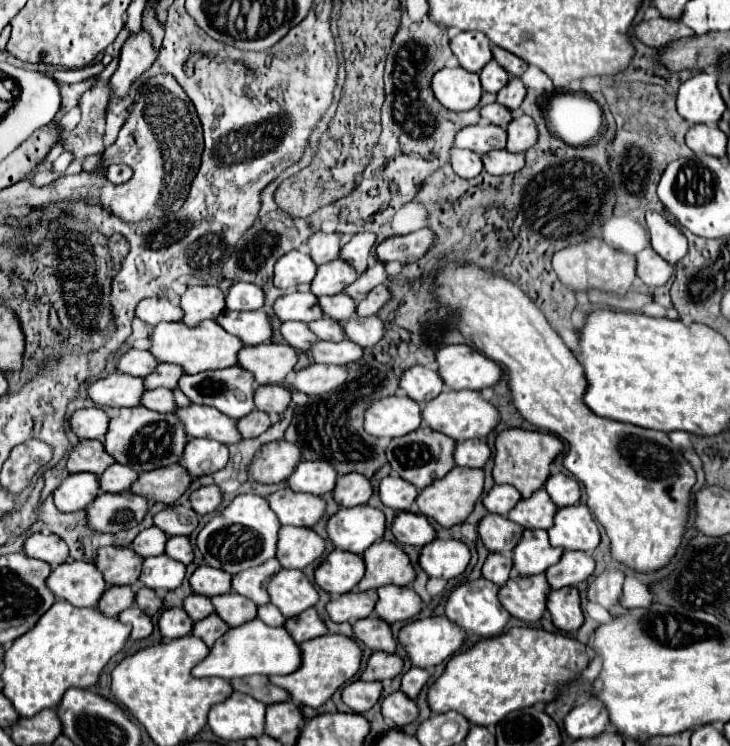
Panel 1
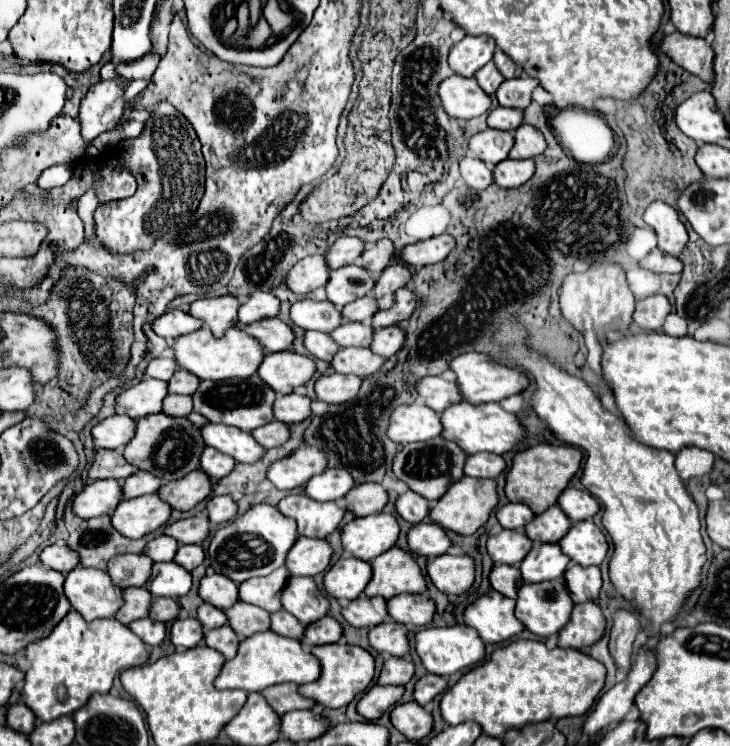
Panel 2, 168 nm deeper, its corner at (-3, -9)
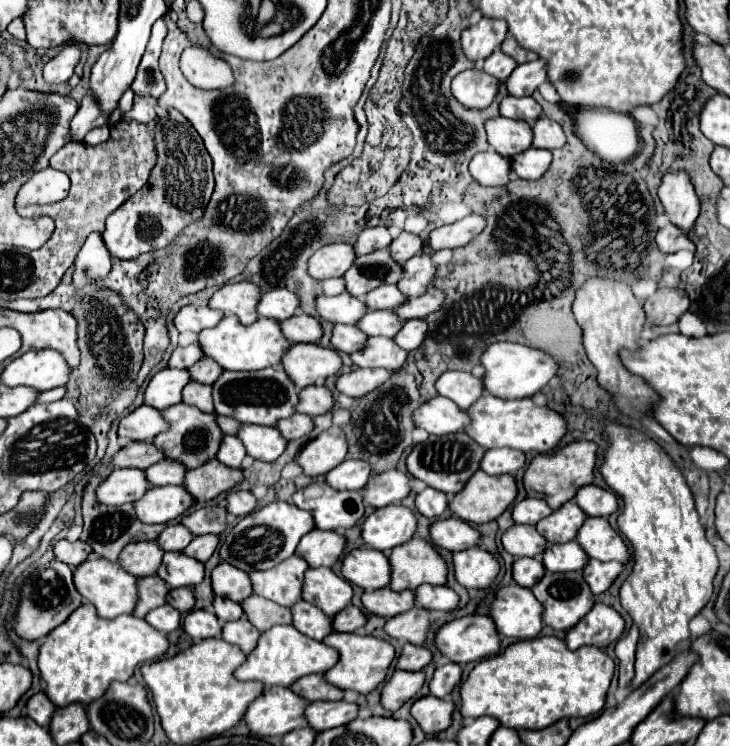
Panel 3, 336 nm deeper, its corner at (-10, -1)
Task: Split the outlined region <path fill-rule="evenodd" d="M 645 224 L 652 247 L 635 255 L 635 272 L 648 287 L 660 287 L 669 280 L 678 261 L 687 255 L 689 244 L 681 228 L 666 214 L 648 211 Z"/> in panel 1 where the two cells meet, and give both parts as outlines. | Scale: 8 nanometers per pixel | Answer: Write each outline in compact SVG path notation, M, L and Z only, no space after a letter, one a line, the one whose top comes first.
M646 212L645 224L651 239L651 249L674 269L688 253L688 241L681 228L666 214Z
M651 248L643 249L636 257L636 275L648 287L660 287L669 280L673 268Z

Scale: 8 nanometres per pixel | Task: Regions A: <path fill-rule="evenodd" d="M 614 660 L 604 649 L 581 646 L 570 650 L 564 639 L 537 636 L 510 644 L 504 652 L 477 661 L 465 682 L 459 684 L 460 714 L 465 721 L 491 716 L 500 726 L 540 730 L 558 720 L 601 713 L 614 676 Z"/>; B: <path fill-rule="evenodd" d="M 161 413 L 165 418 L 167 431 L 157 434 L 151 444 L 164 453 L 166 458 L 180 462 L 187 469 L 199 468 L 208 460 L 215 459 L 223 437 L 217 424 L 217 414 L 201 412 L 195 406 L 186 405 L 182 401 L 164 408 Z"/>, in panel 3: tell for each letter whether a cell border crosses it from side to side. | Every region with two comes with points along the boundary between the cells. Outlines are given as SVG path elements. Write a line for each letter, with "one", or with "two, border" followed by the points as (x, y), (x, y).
A: one
B: one

